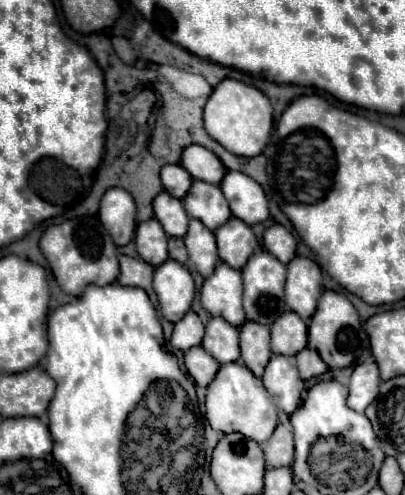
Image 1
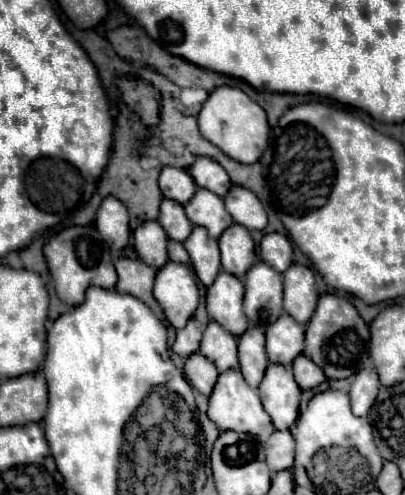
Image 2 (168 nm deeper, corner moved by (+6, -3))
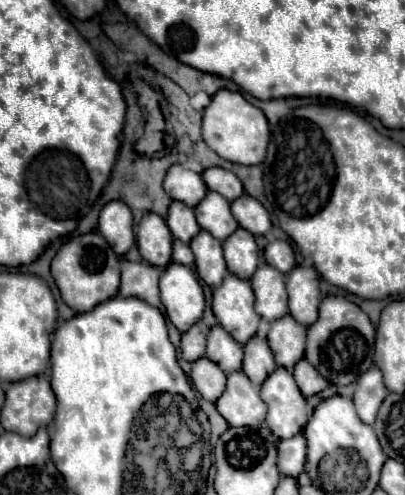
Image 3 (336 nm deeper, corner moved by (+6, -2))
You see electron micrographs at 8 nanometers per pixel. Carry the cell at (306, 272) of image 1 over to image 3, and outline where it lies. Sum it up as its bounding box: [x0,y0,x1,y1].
[286,265,320,325]

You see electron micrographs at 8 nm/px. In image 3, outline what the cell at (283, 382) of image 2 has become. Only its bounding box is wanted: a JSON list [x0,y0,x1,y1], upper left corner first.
[260,367,308,439]

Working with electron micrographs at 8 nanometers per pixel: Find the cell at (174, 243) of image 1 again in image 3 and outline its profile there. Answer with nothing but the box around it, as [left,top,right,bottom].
[172,239,194,267]

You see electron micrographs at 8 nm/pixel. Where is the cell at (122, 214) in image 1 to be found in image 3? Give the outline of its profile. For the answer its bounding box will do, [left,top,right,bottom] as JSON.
[98,201,134,255]

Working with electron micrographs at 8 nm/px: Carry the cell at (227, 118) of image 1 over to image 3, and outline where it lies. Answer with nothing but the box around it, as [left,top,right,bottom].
[202,89,270,165]

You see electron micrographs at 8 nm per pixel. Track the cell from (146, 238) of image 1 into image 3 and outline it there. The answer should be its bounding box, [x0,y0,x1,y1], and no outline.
[138,213,172,267]

